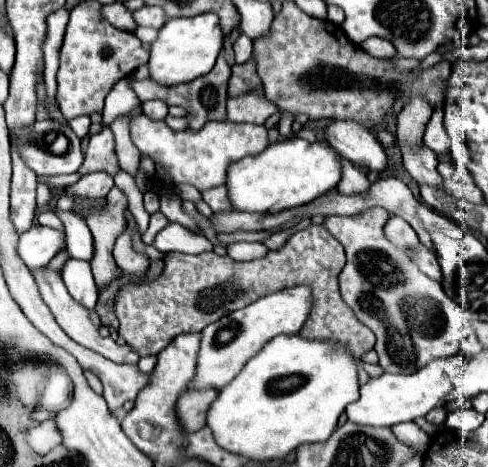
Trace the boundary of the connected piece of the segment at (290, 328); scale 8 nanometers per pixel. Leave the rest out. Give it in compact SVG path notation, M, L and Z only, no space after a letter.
M298 285L298 287L264 295L258 301L250 303L248 307L232 311L230 315L224 315L216 323L208 325L202 331L196 379L188 389L206 389L206 387L222 389L240 373L246 361L252 359L270 339L282 333L286 335L298 333L306 323L310 309L312 309L312 289Z

